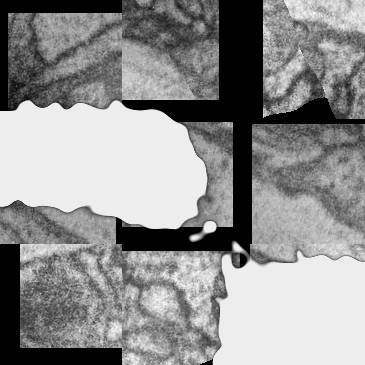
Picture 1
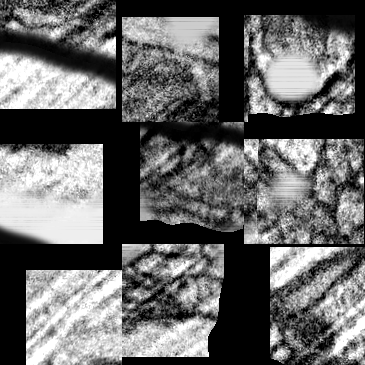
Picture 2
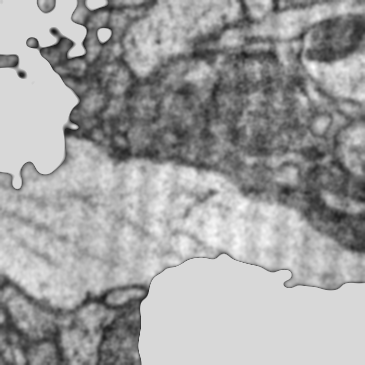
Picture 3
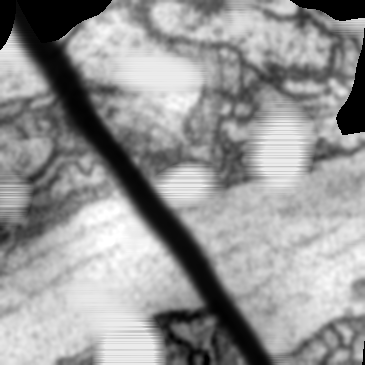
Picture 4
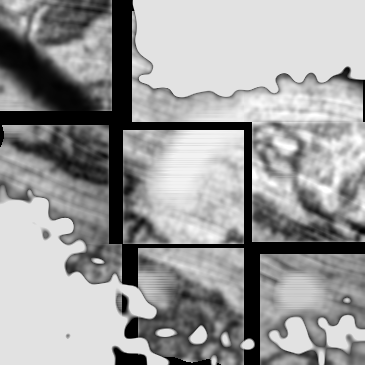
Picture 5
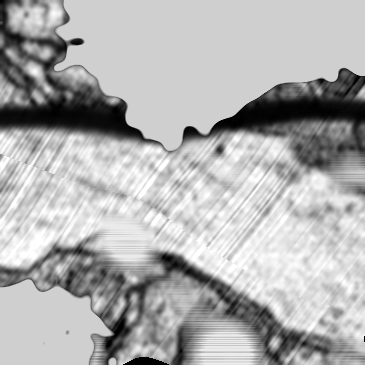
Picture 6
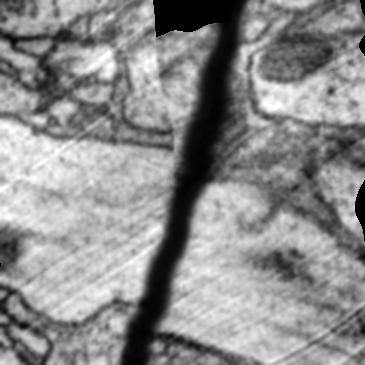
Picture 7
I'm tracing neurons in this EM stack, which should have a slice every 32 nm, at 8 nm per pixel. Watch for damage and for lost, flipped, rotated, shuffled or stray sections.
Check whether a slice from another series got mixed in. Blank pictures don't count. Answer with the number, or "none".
none

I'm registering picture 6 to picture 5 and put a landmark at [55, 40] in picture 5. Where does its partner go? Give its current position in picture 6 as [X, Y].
[334, 90]

